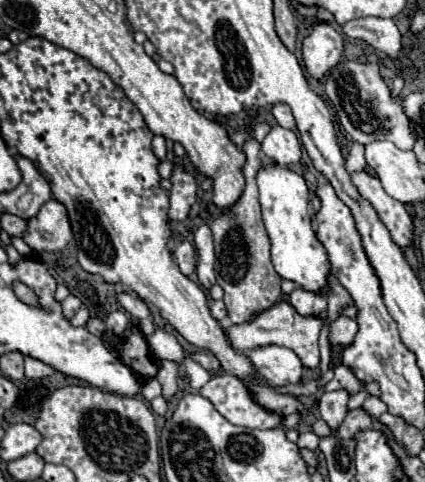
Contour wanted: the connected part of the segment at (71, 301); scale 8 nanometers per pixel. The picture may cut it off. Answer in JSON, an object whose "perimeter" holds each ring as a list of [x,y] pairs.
{"perimeter":[[[67,296],[67,298],[63,300],[63,304],[61,304],[61,308],[63,308],[63,316],[65,316],[67,320],[71,320],[71,316],[79,310],[79,306],[81,306],[79,298],[75,298],[75,296]]]}

